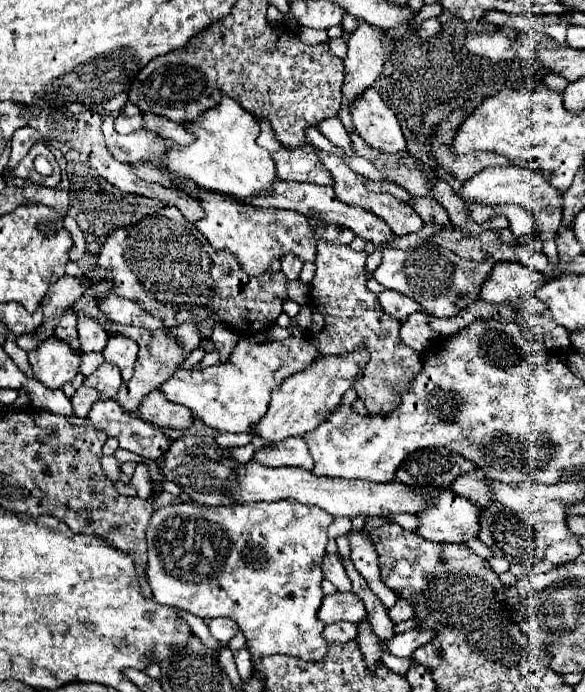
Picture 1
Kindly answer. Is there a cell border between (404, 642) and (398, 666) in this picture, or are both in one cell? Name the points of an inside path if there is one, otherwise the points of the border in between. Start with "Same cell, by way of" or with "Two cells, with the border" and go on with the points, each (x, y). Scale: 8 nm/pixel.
Two cells, with the border (384, 648), (387, 649), (389, 653), (392, 653), (395, 657), (411, 658)

